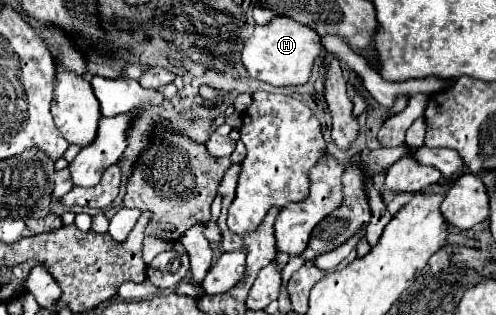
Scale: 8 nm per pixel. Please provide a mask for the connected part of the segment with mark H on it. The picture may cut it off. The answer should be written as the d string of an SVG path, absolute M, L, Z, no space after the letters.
M274 16L268 24L256 26L252 38L244 42L242 62L248 68L248 74L256 80L268 82L272 86L298 86L308 82L312 66L322 52L322 38L314 28L300 24L288 16Z

